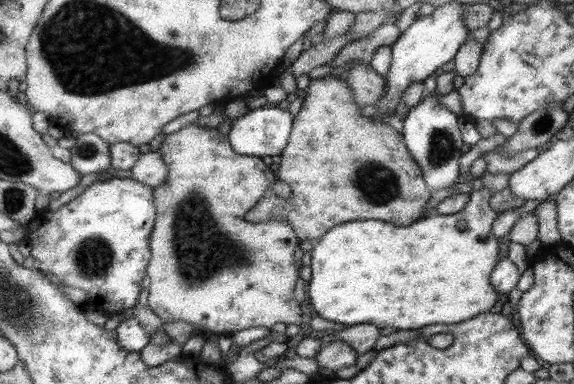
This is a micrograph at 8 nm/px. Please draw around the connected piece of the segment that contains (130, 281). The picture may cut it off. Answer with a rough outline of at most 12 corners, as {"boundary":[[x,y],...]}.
{"boundary":[[100,179],[36,219],[33,268],[138,304],[154,187]]}

